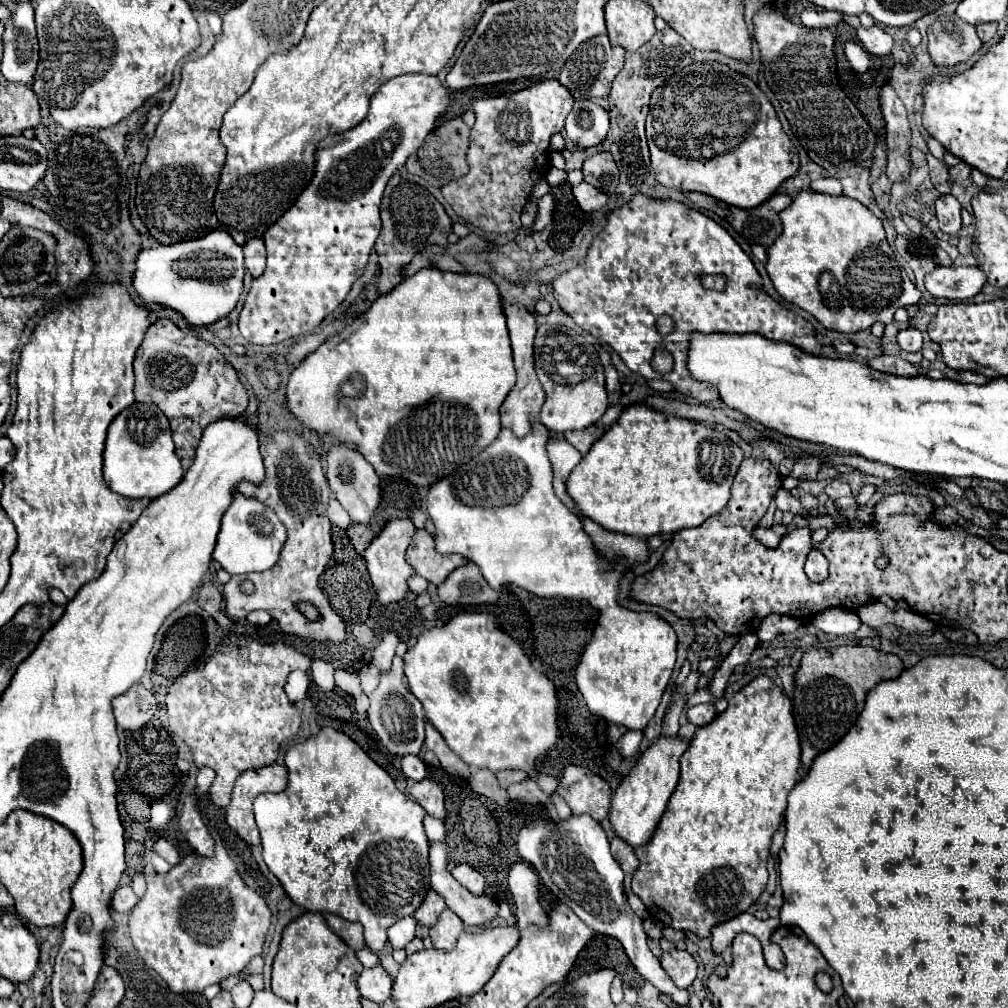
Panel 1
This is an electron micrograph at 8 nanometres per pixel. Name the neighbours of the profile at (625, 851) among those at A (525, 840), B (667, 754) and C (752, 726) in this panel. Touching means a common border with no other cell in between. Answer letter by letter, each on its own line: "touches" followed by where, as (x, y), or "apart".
A: touches (615, 858)
B: touches (625, 841)
C: touches (638, 860)

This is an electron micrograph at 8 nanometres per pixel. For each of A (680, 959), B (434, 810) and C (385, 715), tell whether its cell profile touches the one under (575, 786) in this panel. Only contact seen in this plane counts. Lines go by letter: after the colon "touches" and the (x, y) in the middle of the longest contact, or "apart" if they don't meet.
A: apart
B: apart
C: apart

